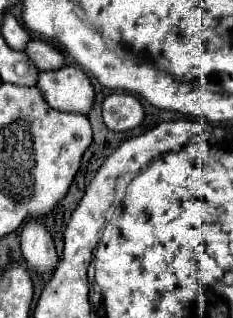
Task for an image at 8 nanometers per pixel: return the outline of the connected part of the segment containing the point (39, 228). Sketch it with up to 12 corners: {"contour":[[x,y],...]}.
{"contour":[[33,218],[23,226],[21,252],[37,272],[57,268],[47,226]]}

